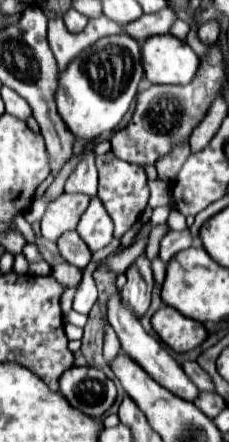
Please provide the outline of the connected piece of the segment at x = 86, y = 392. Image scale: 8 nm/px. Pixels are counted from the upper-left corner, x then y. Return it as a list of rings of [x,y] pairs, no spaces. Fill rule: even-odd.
[[[74,365],[60,377],[60,393],[74,409],[90,417],[100,417],[112,407],[116,385],[100,369]]]

